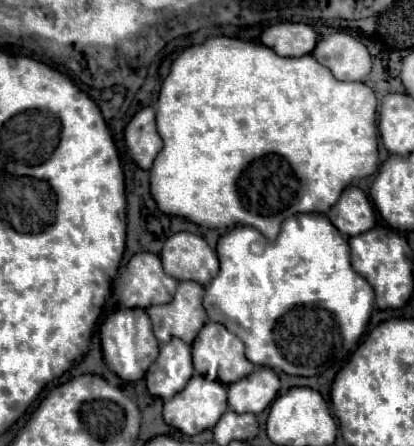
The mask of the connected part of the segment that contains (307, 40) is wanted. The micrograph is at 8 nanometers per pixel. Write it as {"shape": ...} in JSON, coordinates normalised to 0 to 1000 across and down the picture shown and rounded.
{"shape":[[[674,52],[630,74],[630,96],[679,128],[732,128],[756,119],[771,78],[737,52]]]}

